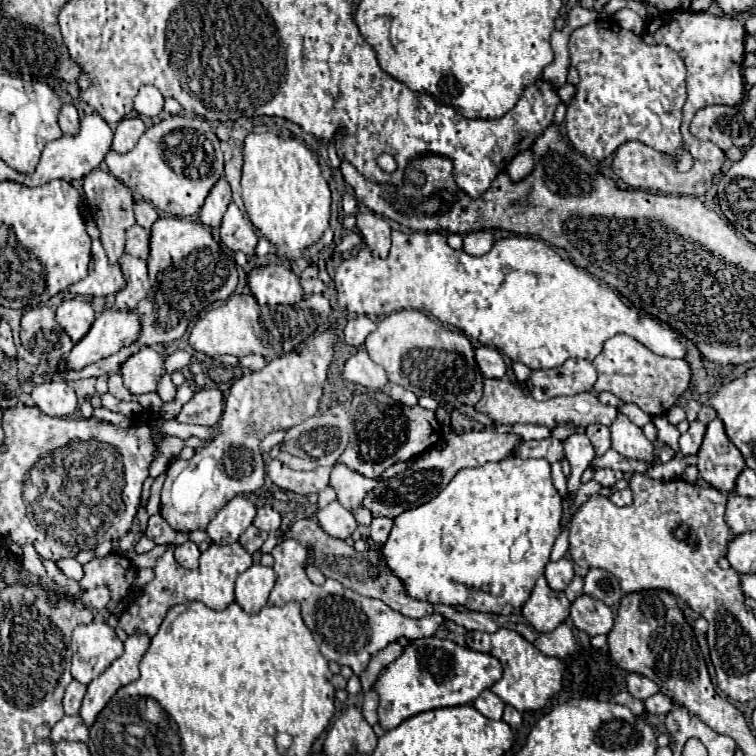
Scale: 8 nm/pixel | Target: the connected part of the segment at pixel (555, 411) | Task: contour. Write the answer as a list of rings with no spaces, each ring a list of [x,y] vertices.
[[[510,378],[484,380],[484,394],[480,402],[476,404],[476,410],[486,414],[494,424],[542,424],[548,428],[556,428],[562,424],[574,424],[578,428],[586,428],[588,424],[610,426],[618,414],[616,408],[600,404],[596,394],[592,392],[582,392],[576,396],[556,396],[556,398],[538,402],[528,392],[524,392],[516,380],[510,380]]]

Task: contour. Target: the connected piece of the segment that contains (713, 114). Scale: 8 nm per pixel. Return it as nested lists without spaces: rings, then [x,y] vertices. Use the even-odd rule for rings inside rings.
[[[708,106],[702,108],[690,126],[690,132],[698,138],[708,138],[722,150],[732,146],[750,146],[750,130],[738,108],[732,106]]]

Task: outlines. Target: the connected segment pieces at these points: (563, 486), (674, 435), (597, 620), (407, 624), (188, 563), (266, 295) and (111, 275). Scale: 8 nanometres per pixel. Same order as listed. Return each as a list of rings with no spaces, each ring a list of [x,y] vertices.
[[[558,462],[552,464],[552,482],[554,482],[554,488],[558,490],[560,496],[568,496],[568,478],[562,474],[562,466]]]
[[[656,416],[652,422],[654,422],[656,430],[658,430],[658,440],[664,442],[664,444],[668,444],[668,446],[672,446],[672,448],[676,450],[676,456],[680,458],[680,456],[682,456],[682,454],[678,452],[678,438],[680,438],[680,432],[678,432],[664,416]]]
[[[578,596],[572,602],[570,618],[576,628],[584,630],[588,636],[608,634],[614,626],[614,614],[612,608],[606,606],[602,600],[596,600],[592,596]]]
[[[286,538],[282,544],[274,546],[270,554],[276,560],[274,570],[278,574],[276,586],[270,594],[270,604],[284,606],[290,600],[298,602],[302,606],[302,618],[318,642],[322,656],[340,666],[350,666],[356,676],[360,676],[366,670],[370,658],[384,650],[390,642],[396,642],[400,636],[406,636],[408,640],[434,636],[436,628],[444,620],[440,614],[424,616],[420,620],[406,618],[400,612],[388,608],[382,600],[360,596],[332,578],[326,578],[322,586],[312,584],[306,576],[306,548],[292,538]]]
[[[186,542],[186,544],[176,548],[176,560],[182,568],[190,568],[190,570],[198,568],[198,558],[200,558],[198,546],[192,542]]]
[[[282,264],[252,270],[248,274],[248,288],[262,306],[296,304],[306,296],[300,278]]]
[[[94,240],[92,264],[90,264],[88,276],[72,284],[68,292],[74,296],[108,296],[108,294],[116,294],[122,286],[124,286],[124,276],[120,272],[120,266],[118,264],[110,266],[100,240]]]

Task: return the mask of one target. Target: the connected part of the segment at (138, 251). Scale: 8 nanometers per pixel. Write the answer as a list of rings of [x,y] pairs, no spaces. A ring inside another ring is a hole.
[[[138,224],[132,226],[126,232],[126,252],[136,258],[148,260],[148,240],[150,240],[150,230],[146,230]]]

